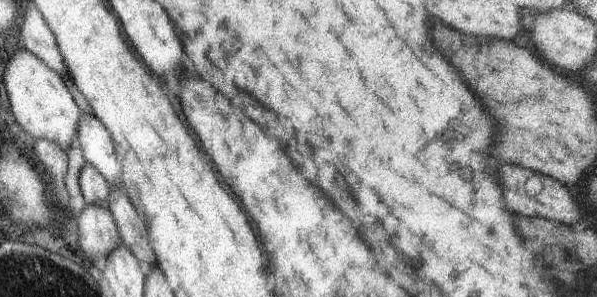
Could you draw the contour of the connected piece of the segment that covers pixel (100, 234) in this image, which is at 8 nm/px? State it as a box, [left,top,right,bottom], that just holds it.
[77,204,120,270]

